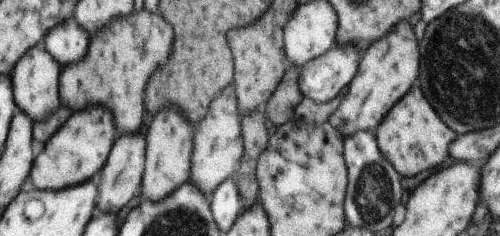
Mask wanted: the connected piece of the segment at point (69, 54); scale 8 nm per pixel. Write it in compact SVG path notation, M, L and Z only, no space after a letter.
M64 21L64 25L56 25L56 29L48 31L42 39L41 47L56 57L58 65L68 65L80 61L86 55L86 43L86 33L76 23Z

